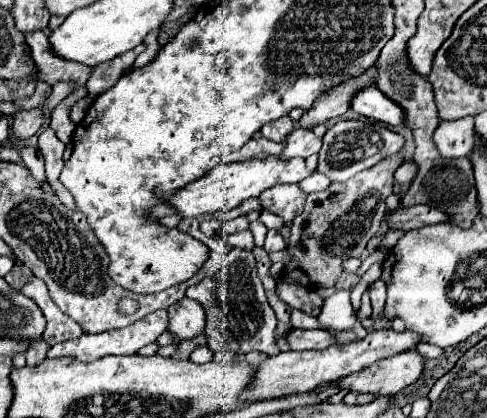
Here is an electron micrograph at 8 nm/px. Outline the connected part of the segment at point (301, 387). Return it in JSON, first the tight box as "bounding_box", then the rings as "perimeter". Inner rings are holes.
{"bounding_box":[245,328,421,400],"perimeter":[[[391,328],[373,330],[361,340],[353,340],[349,344],[333,344],[325,350],[305,350],[305,352],[279,352],[277,356],[271,356],[269,360],[261,362],[257,366],[253,384],[245,390],[245,398],[249,400],[265,400],[265,398],[277,398],[283,394],[297,394],[297,392],[309,392],[315,386],[337,380],[343,376],[349,376],[357,370],[363,370],[365,366],[371,366],[377,360],[401,354],[405,350],[415,348],[421,342],[421,336],[413,330],[395,332]]]}

